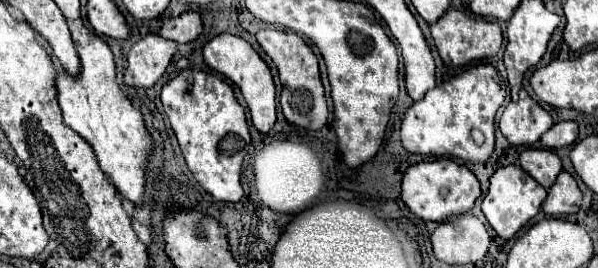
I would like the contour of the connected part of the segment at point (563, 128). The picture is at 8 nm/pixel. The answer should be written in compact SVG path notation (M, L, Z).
M558 122L542 136L540 142L544 148L556 150L556 148L564 148L564 146L574 144L576 138L578 138L578 124L576 122Z

